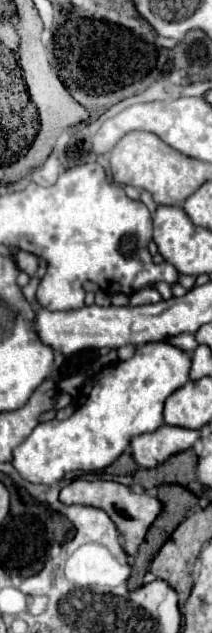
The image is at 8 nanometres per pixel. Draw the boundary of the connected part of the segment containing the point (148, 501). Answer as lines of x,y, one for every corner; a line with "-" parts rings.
75,480
69,486
65,486
59,494
59,500
67,506
71,504
81,504
81,506
93,506
93,508
101,508
107,512
107,516
113,520
115,528
119,530
119,534
123,536
123,550
129,556
137,554
139,544
143,542
149,526
153,524
153,520
157,518
157,514
161,512
161,504
157,498
151,498
149,494
135,494
131,492
129,486
117,484
117,482
109,482
109,480

